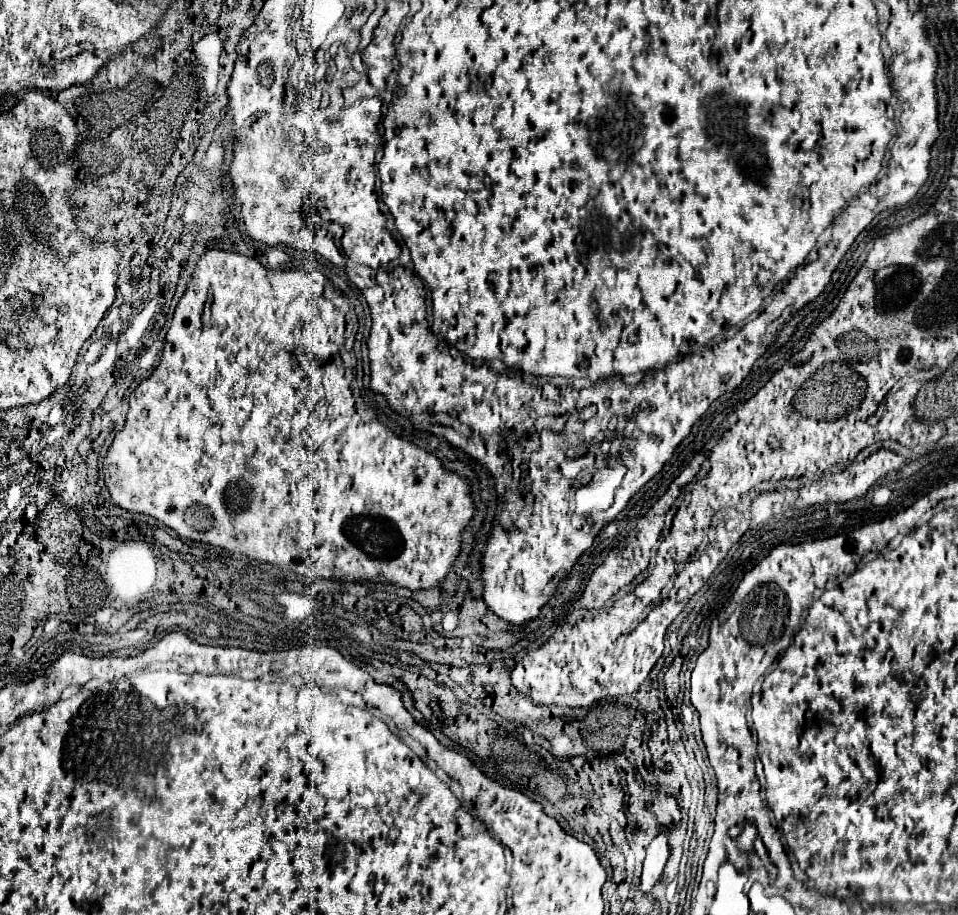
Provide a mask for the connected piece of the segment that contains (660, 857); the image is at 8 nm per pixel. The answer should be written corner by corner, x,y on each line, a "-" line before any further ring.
657,835
649,847
647,847
647,857
643,863
643,875
641,875
641,889
645,893
651,891
651,887
655,885
655,881
661,877
663,867
669,859
669,845
667,845
667,837
665,835

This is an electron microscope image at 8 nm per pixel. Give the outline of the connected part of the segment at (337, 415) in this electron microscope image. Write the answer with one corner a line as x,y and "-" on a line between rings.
209,249
195,263
191,281
185,293
181,295
181,301
177,303
169,331
165,335
159,365
129,395
129,411
125,425
115,435
103,459
103,481
109,489
113,505
127,511
151,515
167,527
171,527
181,537
243,553
251,559
285,567
299,575
323,577
341,583
359,579
373,583
381,581
411,591
439,587
443,579
453,571
453,563
463,543
461,533
467,529
475,511
475,503
471,499
471,483
465,477
445,469
441,459
437,459
433,453
427,453
425,449
415,447
413,443
395,435
377,419
375,409
371,409
363,399
357,399
353,395
349,379
351,373
347,373
349,363
343,361
343,355
353,351
357,327
359,323
355,309
343,293
335,291
335,287
329,285
327,277
321,271
273,271
263,267
253,257

